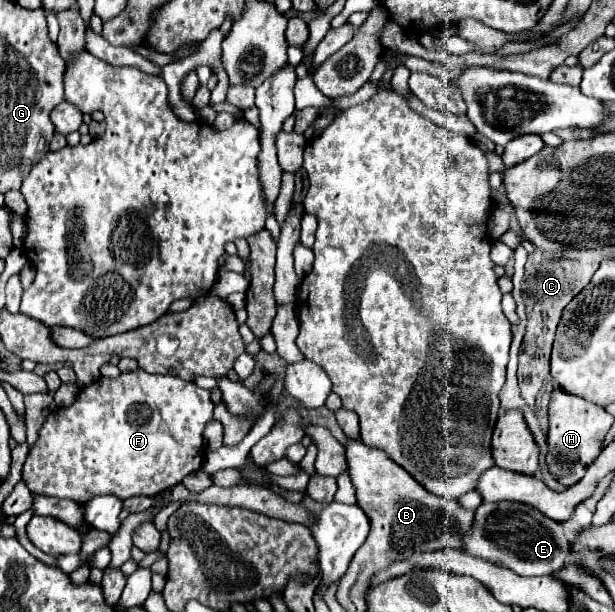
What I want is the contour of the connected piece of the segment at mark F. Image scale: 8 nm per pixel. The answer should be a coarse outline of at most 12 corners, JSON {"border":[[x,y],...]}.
{"border":[[136,369],[54,409],[32,493],[156,495],[204,461],[210,391]]}

